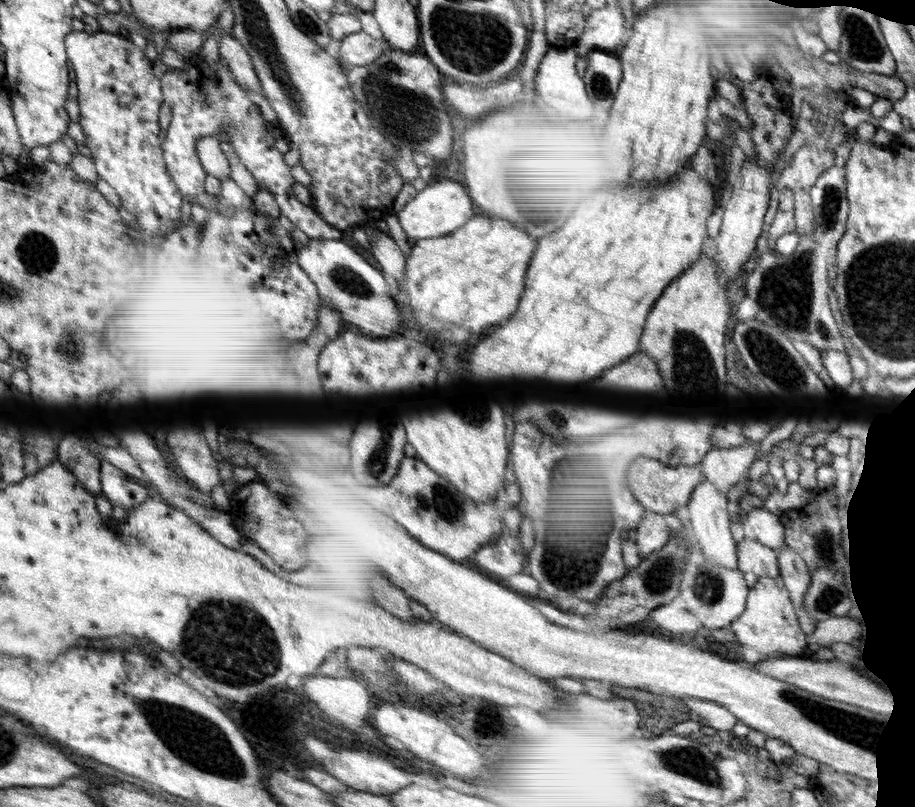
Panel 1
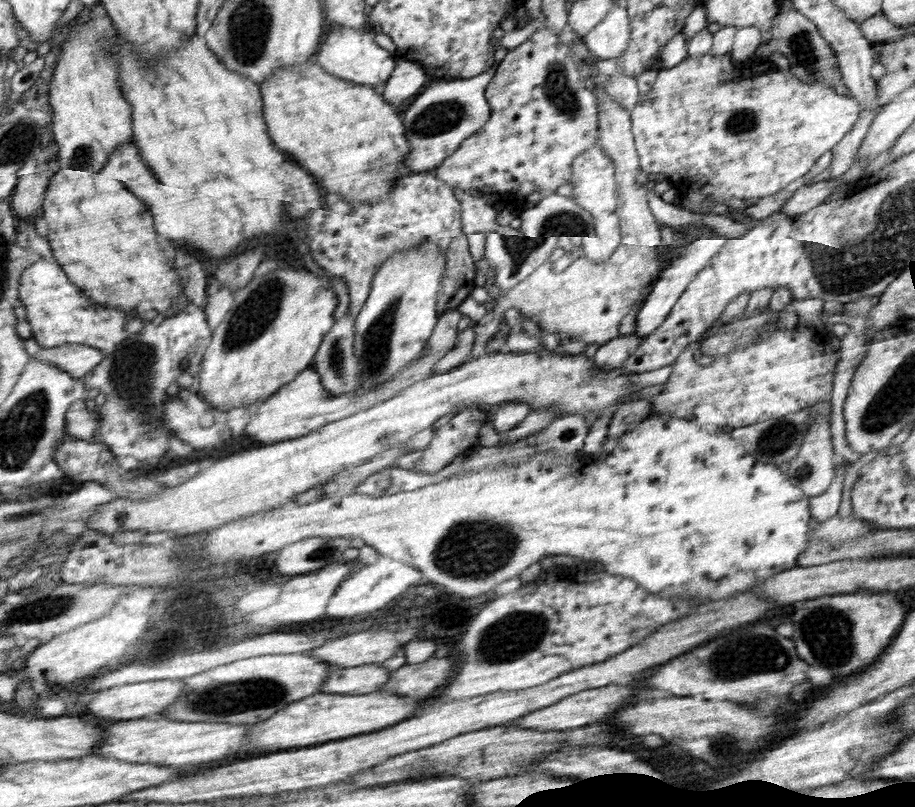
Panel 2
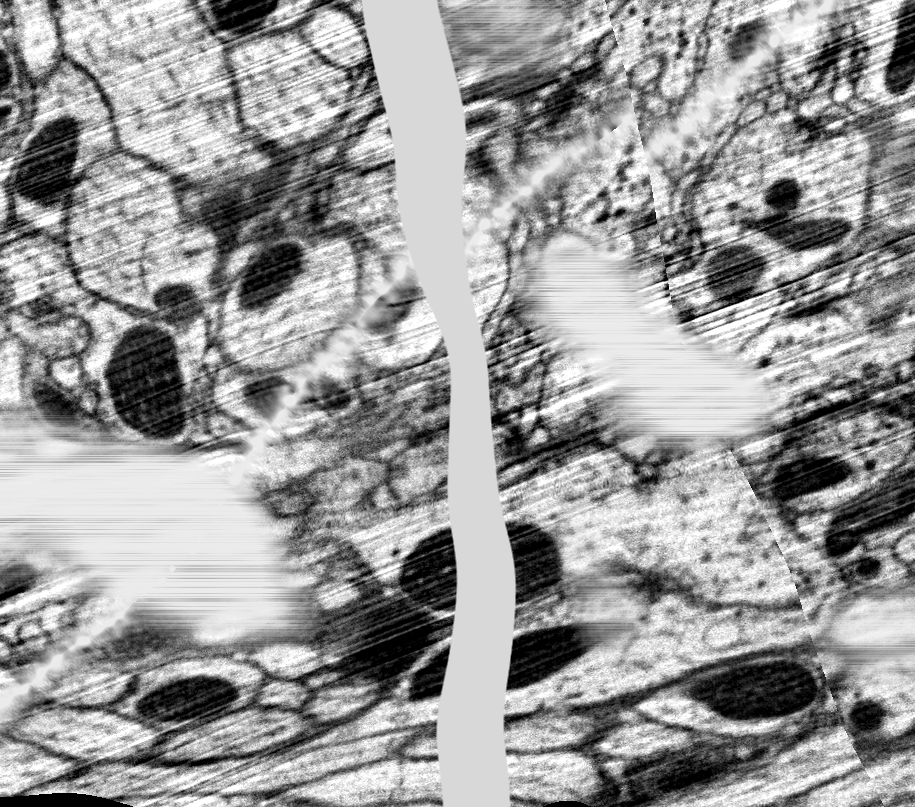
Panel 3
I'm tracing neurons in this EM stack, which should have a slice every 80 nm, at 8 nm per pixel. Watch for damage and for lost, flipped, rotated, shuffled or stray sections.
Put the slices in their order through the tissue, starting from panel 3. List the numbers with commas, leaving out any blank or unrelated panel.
3, 1, 2

